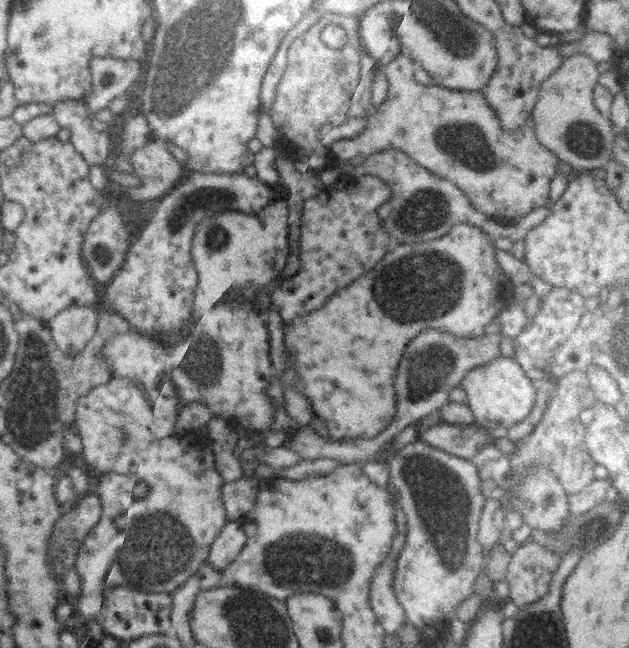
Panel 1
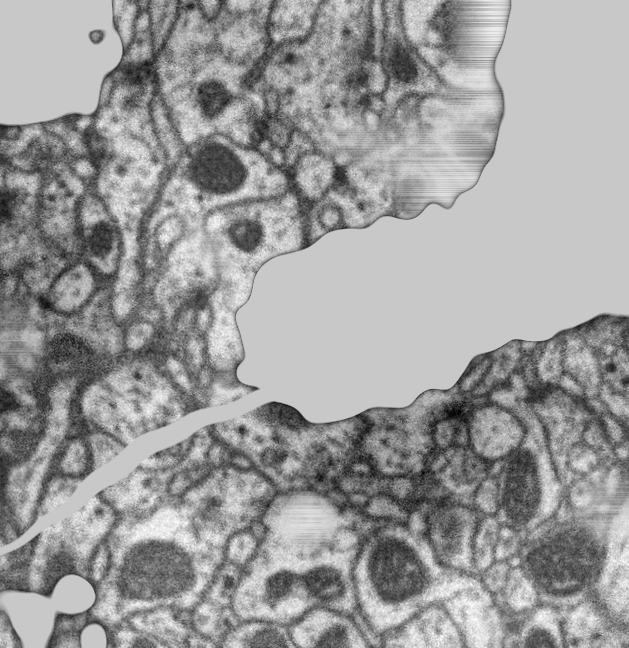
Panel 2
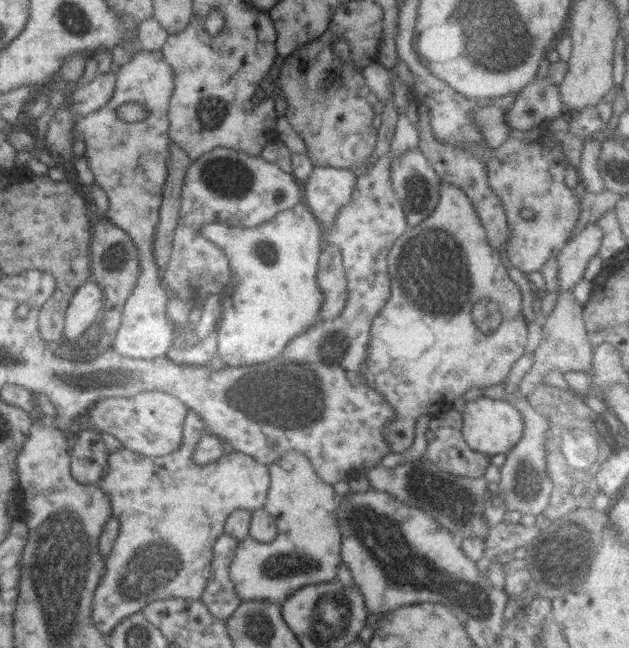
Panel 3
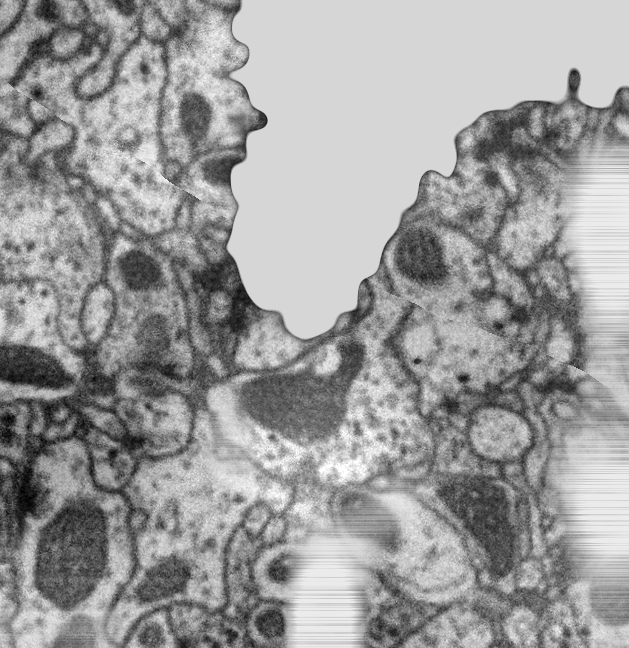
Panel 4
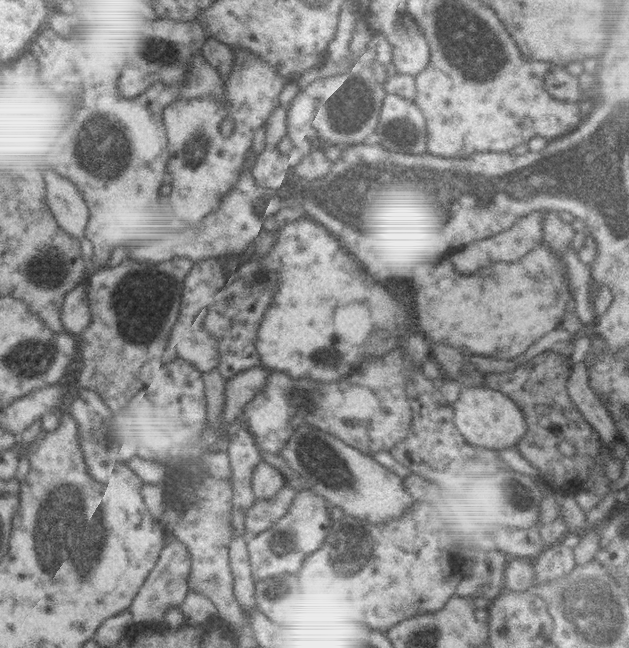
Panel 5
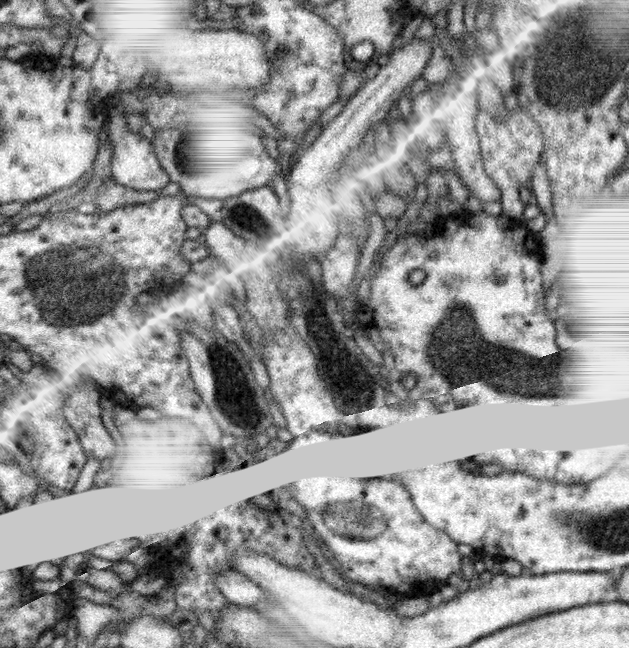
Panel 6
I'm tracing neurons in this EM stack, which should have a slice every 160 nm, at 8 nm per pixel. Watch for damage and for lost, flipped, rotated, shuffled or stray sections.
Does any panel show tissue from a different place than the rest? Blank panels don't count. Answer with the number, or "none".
6

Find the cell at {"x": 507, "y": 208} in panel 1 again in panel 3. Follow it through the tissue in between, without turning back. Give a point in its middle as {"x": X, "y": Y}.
{"x": 528, "y": 171}

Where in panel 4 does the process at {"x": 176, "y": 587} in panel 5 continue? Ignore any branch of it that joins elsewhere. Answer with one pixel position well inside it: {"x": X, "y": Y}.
{"x": 151, "y": 647}

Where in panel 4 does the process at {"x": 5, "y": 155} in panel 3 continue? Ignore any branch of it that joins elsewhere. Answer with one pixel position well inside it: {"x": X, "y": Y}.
{"x": 57, "y": 135}

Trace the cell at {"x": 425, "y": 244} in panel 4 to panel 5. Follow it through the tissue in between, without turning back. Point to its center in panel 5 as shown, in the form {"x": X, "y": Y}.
{"x": 499, "y": 313}

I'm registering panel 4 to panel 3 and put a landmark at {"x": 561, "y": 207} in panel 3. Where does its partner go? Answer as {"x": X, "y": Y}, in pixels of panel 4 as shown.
{"x": 550, "y": 201}

